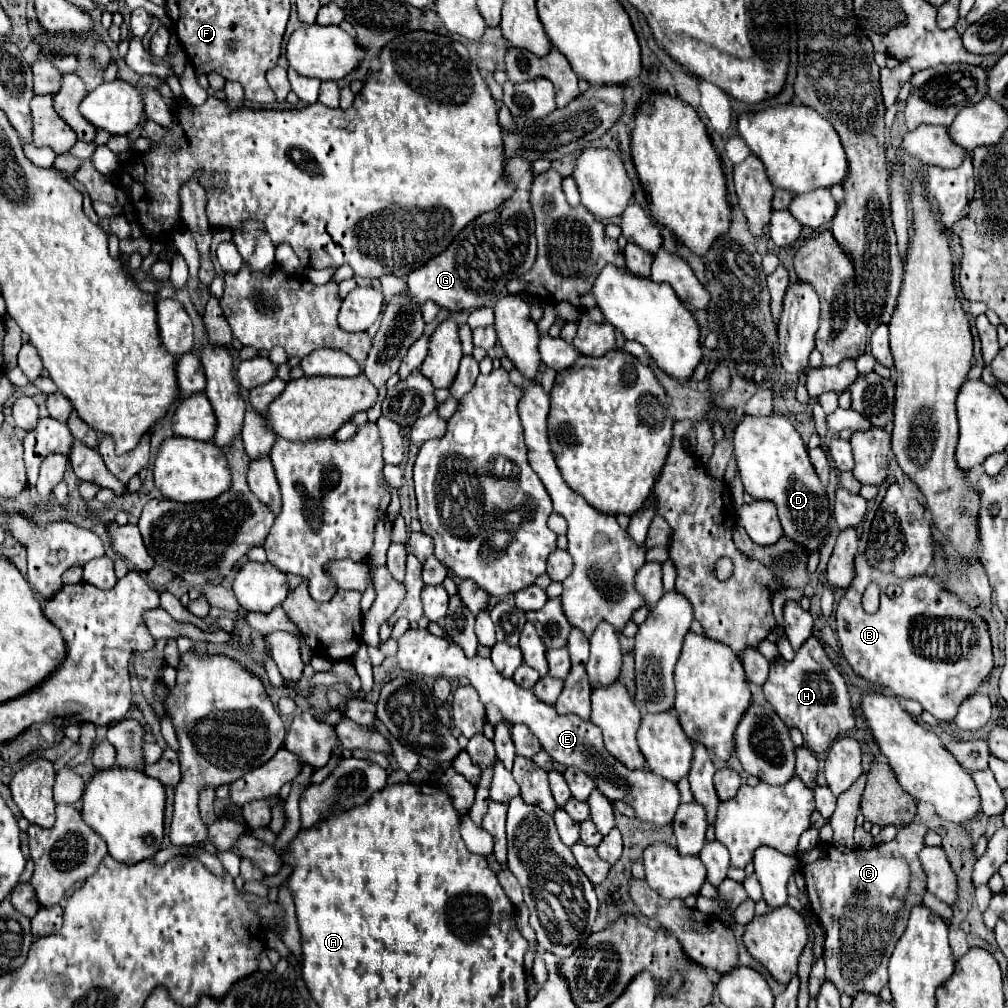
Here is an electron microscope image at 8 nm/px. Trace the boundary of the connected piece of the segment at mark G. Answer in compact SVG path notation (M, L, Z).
M512 156L506 162L506 176L512 184L516 184L512 198L508 198L498 210L478 216L444 252L408 274L406 284L418 302L432 300L440 308L454 312L492 306L496 300L508 294L506 284L510 280L526 274L526 270L532 268L536 260L534 212L530 204L530 186L534 180L532 162L524 156Z

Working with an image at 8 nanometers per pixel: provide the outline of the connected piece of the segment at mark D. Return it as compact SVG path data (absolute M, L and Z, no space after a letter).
M742 416L730 438L746 492L756 500L770 500L776 504L778 518L788 540L800 544L806 552L820 550L826 544L830 528L834 528L832 508L828 492L820 484L820 478L808 458L808 448L792 422L786 416Z

